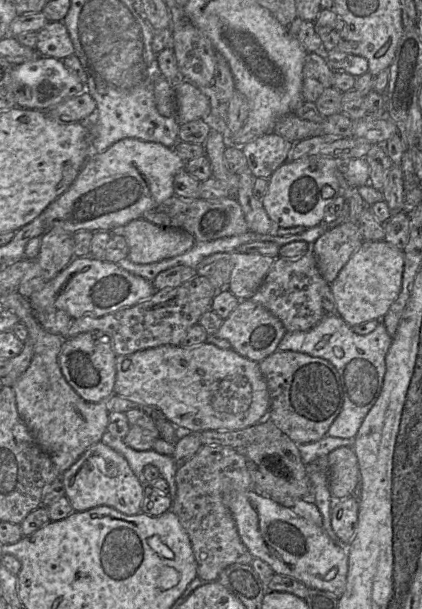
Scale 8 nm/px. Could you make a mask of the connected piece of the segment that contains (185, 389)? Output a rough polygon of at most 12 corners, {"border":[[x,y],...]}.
{"border":[[208,342],[117,355],[113,393],[191,432],[268,414],[258,363]]}

